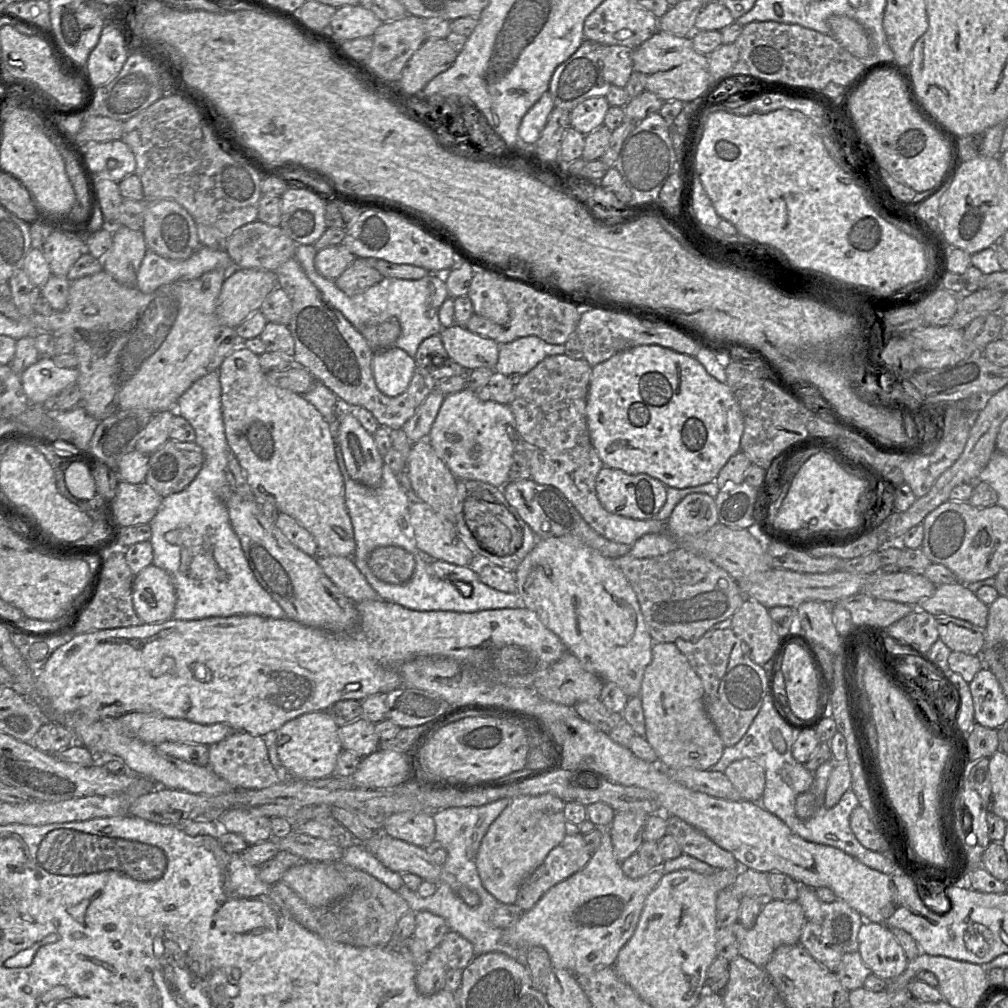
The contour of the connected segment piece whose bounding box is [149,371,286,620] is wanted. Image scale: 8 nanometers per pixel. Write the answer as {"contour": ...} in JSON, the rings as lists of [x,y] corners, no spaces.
{"contour":[[[213,371],[194,382],[177,401],[176,412],[194,428],[195,442],[203,449],[205,462],[195,479],[184,490],[163,498],[157,514],[149,522],[152,530],[152,564],[168,572],[173,580],[176,605],[171,619],[199,620],[233,615],[259,615],[282,619],[286,617],[284,610],[259,584],[251,571],[240,540],[231,526],[225,505],[231,489],[227,482],[226,468],[232,451],[225,434],[221,395],[219,372]]]}

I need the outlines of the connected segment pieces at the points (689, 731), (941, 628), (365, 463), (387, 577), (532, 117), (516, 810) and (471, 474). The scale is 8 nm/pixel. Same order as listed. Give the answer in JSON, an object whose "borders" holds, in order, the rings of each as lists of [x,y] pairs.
{"borders":[[[[673,642],[653,644],[651,661],[645,668],[639,695],[645,719],[645,738],[656,752],[658,764],[663,769],[708,770],[720,760],[725,747],[705,710],[702,681]]],[[[947,615],[935,616],[939,639],[951,652],[981,656],[984,651],[984,629],[968,621]]],[[[339,398],[336,402],[336,414],[338,422],[336,425],[335,439],[341,448],[349,475],[355,481],[368,487],[378,487],[382,479],[384,459],[378,451],[374,436],[361,425],[354,414],[354,409]]],[[[381,546],[367,556],[369,567],[380,580],[402,584],[411,578],[415,569],[415,556],[396,546]]],[[[549,91],[545,92],[523,116],[518,128],[518,137],[528,145],[534,145],[554,107],[551,94]]],[[[553,794],[518,796],[489,826],[475,863],[483,887],[499,902],[514,904],[523,881],[543,862],[564,837],[566,802]]],[[[463,389],[444,398],[427,439],[457,480],[478,480],[502,489],[509,481],[516,434],[509,405],[482,401],[475,392]]]]}

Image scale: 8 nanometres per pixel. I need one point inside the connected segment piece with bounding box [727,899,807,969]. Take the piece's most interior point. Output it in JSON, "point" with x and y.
{"point":[780,922]}

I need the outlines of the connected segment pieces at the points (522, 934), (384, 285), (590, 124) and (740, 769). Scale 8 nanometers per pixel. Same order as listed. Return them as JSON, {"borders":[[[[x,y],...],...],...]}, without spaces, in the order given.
{"borders":[[[[602,828],[601,844],[588,863],[581,870],[552,886],[530,910],[524,911],[515,924],[504,928],[502,940],[516,947],[541,946],[548,952],[552,968],[565,969],[574,976],[613,966],[619,950],[636,929],[645,899],[663,875],[661,869],[652,869],[637,879],[627,877],[614,855],[609,828]]],[[[298,245],[294,258],[321,292],[324,300],[339,310],[358,331],[383,323],[393,317],[397,318],[401,325],[401,335],[394,343],[394,347],[405,350],[414,358],[418,347],[426,338],[440,334],[442,325],[439,320],[439,309],[449,297],[444,274],[430,273],[419,280],[385,277],[364,293],[348,296],[336,286],[335,280],[329,280],[317,272],[314,264],[316,254],[317,250],[313,245]]],[[[605,97],[588,98],[570,111],[570,126],[587,135],[604,126],[604,118],[609,107]]],[[[745,758],[732,762],[723,772],[742,800],[759,803],[765,789],[765,770],[755,761]]]]}

